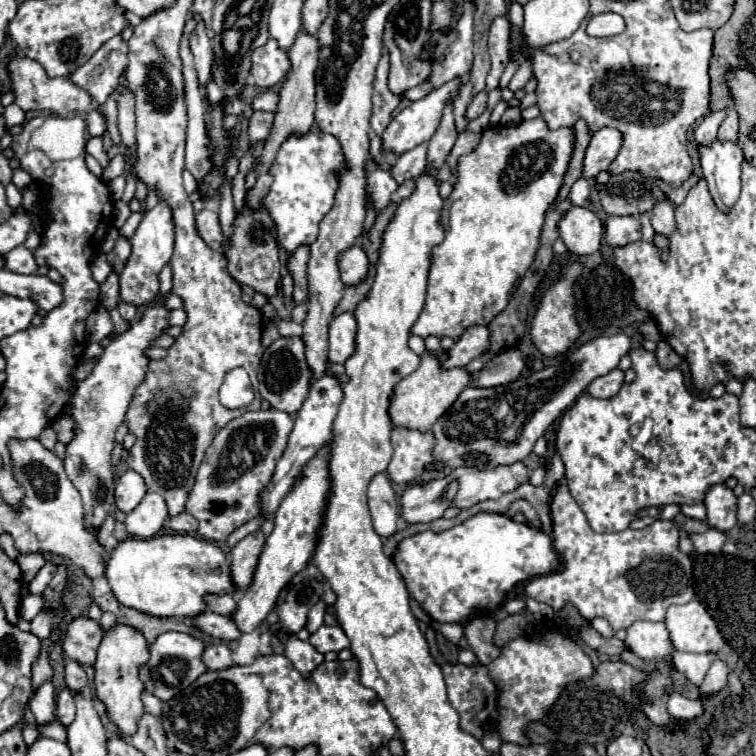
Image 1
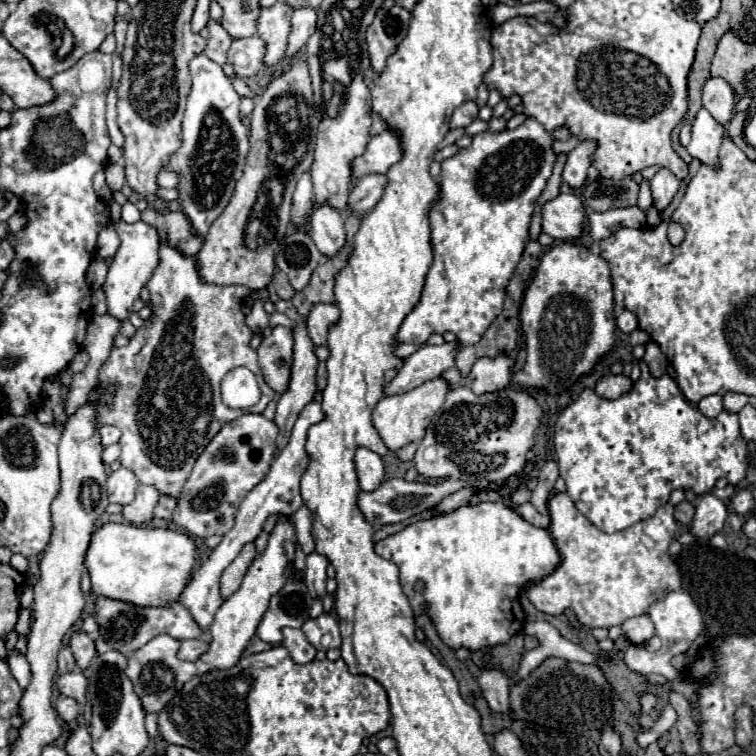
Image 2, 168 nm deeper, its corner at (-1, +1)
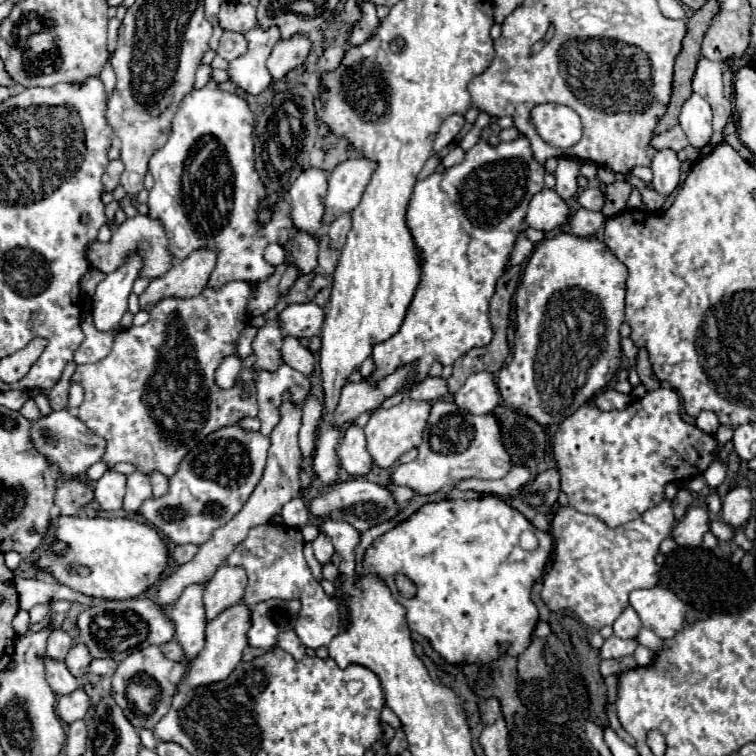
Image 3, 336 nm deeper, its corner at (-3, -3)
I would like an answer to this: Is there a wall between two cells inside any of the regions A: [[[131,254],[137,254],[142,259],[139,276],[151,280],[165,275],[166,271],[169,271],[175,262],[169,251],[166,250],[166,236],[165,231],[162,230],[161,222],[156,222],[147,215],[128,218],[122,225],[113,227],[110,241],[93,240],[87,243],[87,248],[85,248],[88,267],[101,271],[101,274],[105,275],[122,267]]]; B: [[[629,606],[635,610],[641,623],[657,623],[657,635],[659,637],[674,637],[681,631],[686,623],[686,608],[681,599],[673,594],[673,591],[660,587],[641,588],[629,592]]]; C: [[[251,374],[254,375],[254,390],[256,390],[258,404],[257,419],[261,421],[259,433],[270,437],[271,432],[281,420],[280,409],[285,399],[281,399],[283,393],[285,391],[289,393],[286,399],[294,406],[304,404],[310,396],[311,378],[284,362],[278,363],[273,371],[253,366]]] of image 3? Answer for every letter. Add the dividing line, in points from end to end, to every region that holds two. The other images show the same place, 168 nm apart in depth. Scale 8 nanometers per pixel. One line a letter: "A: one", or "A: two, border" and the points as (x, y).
A: one
B: one
C: one

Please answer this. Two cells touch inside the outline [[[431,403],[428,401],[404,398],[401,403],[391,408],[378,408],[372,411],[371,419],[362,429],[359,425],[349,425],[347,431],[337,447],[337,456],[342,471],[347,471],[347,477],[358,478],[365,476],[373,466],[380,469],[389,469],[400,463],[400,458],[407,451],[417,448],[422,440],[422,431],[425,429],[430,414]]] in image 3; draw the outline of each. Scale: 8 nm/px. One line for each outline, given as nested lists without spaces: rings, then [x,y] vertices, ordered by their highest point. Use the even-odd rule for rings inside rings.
[[[404,398],[401,403],[391,408],[378,408],[372,411],[371,419],[364,428],[367,451],[373,465],[380,469],[389,469],[400,463],[400,458],[407,451],[417,448],[422,440],[422,431],[425,429],[430,414],[431,403],[428,401]]]
[[[349,425],[337,447],[337,456],[342,471],[347,477],[358,478],[371,471],[373,460],[367,451],[364,429],[359,425]]]

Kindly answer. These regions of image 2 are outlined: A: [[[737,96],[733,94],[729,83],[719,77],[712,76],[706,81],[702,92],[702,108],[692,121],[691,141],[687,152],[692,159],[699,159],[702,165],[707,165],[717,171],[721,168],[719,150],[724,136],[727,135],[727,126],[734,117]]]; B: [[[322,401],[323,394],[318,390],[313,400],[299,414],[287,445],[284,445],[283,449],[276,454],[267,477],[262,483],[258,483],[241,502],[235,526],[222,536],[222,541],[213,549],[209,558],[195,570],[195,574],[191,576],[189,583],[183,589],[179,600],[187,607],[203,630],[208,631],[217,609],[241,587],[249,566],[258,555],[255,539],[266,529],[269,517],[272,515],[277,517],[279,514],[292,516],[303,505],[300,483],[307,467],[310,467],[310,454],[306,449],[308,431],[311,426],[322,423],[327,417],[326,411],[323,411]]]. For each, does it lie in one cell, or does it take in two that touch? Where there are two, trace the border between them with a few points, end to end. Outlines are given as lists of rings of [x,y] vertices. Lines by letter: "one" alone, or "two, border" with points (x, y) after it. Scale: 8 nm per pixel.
A: two, border (702, 108), (716, 122), (726, 127)
B: two, border (253, 542), (251, 540), (247, 542), (220, 574), (219, 590), (225, 599)

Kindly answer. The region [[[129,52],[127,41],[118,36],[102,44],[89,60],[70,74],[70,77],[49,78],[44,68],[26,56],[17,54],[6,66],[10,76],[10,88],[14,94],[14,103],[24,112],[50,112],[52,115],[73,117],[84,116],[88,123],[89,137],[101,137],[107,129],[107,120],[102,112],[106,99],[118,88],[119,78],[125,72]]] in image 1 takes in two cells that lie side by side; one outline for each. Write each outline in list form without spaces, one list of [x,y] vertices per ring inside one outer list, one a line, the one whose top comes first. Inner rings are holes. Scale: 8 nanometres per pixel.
[[[118,36],[102,44],[102,47],[98,48],[98,51],[94,52],[89,60],[77,68],[70,74],[69,80],[77,84],[79,88],[82,88],[85,92],[90,94],[92,101],[99,107],[103,107],[106,103],[106,99],[111,94],[114,94],[116,88],[118,88],[119,78],[125,72],[128,64],[129,52],[127,41],[122,40]]]
[[[17,54],[12,57],[6,66],[8,76],[10,76],[10,88],[14,94],[14,103],[22,108],[24,112],[40,111],[50,112],[52,115],[73,117],[73,115],[84,116],[88,123],[89,137],[101,137],[107,129],[107,120],[99,107],[88,92],[79,88],[77,84],[71,82],[69,77],[49,78],[44,68],[26,56]]]

